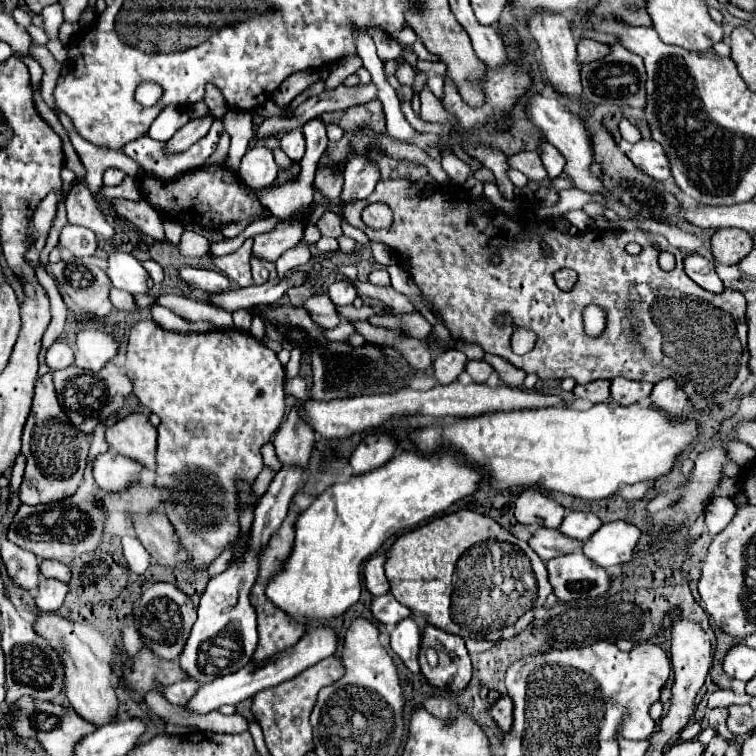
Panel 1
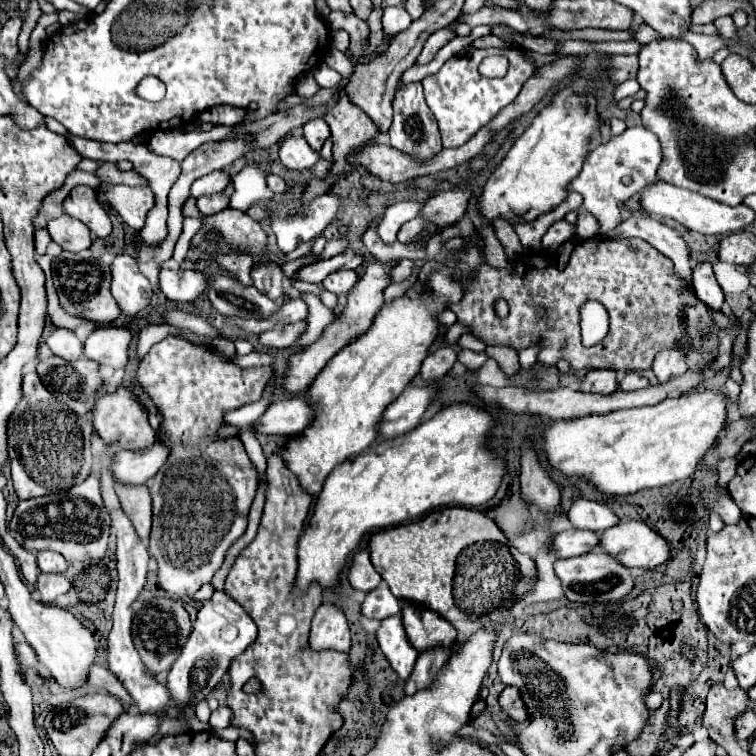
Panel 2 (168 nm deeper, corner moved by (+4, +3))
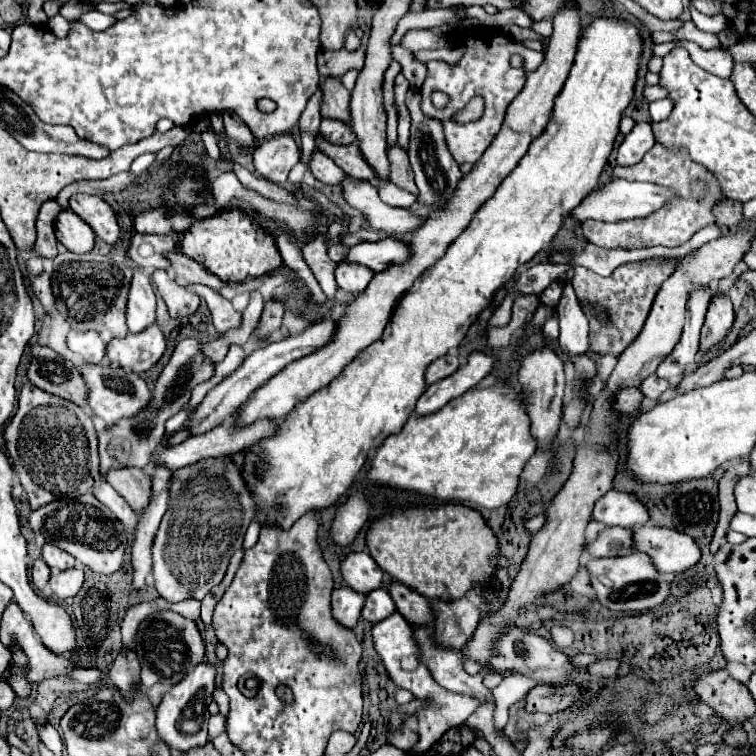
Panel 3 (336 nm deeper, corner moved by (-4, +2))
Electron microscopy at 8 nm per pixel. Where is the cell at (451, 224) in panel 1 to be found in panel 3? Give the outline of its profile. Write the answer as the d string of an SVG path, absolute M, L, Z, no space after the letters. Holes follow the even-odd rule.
M643 259L619 265L609 277L595 275L591 269L581 265L575 267L571 285L577 293L583 313L589 319L589 339L593 353L619 357L625 351L625 347L637 339L651 311L653 297L657 295L661 283L675 271L675 265L675 259ZM597 307L601 307L607 313L605 319L599 319Z

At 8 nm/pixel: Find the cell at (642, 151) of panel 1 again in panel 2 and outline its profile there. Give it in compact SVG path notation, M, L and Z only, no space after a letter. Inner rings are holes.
M643 126L627 128L623 134L613 136L607 144L597 146L587 162L583 164L581 174L571 182L571 190L583 196L583 208L589 210L599 222L601 232L613 230L619 224L619 202L641 192L647 184L657 182L657 168L661 164L661 146L653 132Z

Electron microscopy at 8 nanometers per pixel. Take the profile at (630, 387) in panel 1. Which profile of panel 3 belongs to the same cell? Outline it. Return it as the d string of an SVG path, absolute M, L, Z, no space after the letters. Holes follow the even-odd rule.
M649 375L649 377L643 379L641 385L639 385L639 391L641 391L643 397L647 397L647 399L659 399L667 389L669 389L669 381L659 379L657 375Z

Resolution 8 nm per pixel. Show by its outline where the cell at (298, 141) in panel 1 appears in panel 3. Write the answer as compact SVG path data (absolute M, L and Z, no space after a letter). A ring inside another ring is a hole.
M315 149L311 153L311 161L309 161L309 169L315 175L315 179L327 183L327 185L337 185L341 183L341 179L345 177L345 173L333 163L333 159L329 159L323 151Z

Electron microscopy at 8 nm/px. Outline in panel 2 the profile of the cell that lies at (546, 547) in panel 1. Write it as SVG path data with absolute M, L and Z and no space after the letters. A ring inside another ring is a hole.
M565 530L555 536L553 552L559 558L573 558L597 550L597 544L599 544L599 534L591 530Z

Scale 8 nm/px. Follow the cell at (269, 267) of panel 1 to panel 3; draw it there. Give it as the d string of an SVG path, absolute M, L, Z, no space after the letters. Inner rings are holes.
M269 299L269 301L265 303L263 317L261 317L261 323L259 323L259 337L267 337L271 331L279 329L281 319L283 319L283 311L285 311L283 301Z

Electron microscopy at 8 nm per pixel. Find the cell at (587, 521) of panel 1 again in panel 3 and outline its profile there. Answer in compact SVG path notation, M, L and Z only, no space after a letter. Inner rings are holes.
M609 491L605 493L593 509L593 521L599 521L607 527L639 527L649 521L647 509L629 493Z

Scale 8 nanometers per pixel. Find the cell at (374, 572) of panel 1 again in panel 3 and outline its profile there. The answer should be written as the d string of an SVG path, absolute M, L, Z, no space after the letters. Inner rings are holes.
M349 553L341 565L343 579L357 593L367 595L373 589L379 589L383 583L383 571L373 561L369 553Z

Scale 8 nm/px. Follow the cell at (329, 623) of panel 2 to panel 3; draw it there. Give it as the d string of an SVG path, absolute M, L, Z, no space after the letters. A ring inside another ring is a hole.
M341 587L333 591L333 599L331 599L331 613L333 619L343 625L345 629L355 629L361 617L361 609L363 609L363 595L355 593L353 589Z

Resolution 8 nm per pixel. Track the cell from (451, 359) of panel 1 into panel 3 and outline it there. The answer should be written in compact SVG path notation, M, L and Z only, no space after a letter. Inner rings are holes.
M447 353L447 355L439 357L437 361L433 361L433 363L427 367L425 381L427 381L427 385L431 385L431 383L435 383L435 381L441 381L441 379L453 375L457 369L459 369L457 357L451 355L451 353Z

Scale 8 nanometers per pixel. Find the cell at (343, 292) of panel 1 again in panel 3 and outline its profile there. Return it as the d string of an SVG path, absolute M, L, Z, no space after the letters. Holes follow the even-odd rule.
M337 265L335 269L337 285L345 291L351 291L353 295L359 295L367 287L371 277L371 269L363 269L363 265Z

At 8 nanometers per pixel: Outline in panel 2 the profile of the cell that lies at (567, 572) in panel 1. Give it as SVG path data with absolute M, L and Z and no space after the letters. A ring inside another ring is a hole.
M589 552L589 554L577 556L577 558L557 560L555 562L555 572L557 572L559 580L563 582L565 596L571 602L581 602L581 604L589 604L589 602L617 602L617 600L623 600L635 586L635 576L629 572L629 568L619 564L607 552L597 552L597 554Z

